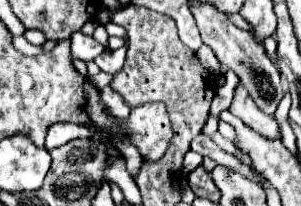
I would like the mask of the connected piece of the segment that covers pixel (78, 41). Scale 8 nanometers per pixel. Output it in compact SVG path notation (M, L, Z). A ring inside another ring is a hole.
M74 32L70 42L72 42L72 56L78 60L84 60L84 62L94 60L104 50L104 46L100 42L96 42L92 36L86 36L82 32Z

